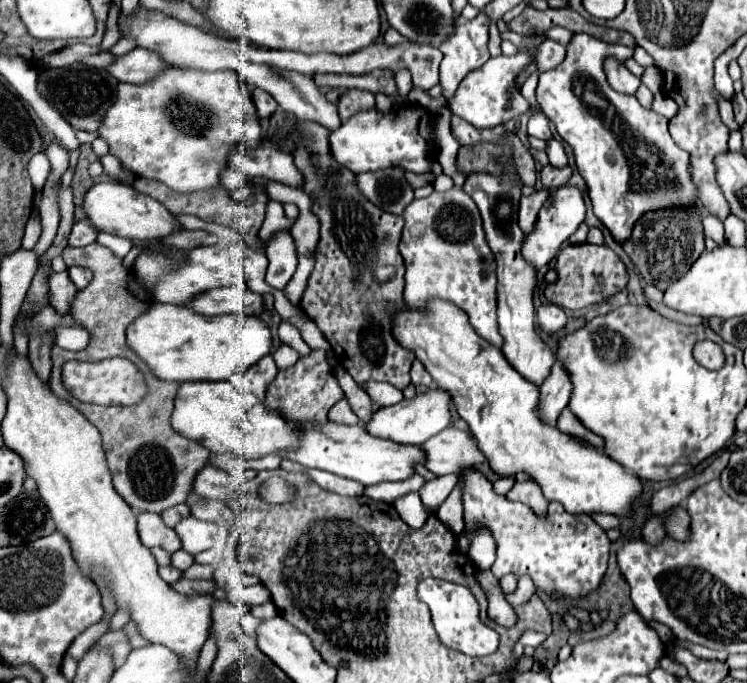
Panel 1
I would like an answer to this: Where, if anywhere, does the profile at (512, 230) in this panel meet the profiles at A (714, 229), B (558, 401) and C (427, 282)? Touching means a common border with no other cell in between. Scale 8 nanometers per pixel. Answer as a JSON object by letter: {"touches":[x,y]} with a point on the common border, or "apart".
{"A":"apart","B":{"touches":[548,373]},"C":{"touches":[494,261]}}

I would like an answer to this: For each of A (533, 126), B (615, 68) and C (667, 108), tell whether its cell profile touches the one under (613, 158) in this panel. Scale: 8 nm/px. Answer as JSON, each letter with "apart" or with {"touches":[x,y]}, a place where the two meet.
{"A":{"touches":[547,118]},"B":{"touches":[607,77]},"C":{"touches":[660,113]}}

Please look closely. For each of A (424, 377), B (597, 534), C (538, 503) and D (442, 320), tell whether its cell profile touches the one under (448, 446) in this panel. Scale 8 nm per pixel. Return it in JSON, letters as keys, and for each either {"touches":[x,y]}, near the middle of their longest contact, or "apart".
{"A":"apart","B":{"touches":[467,466]},"C":"apart","D":{"touches":[477,446]}}

